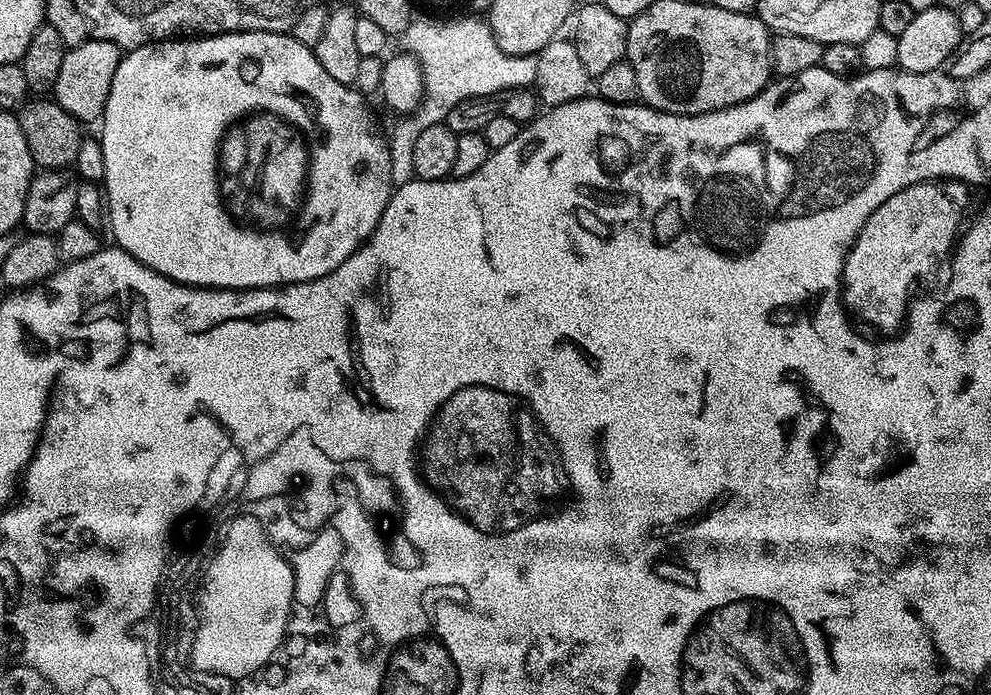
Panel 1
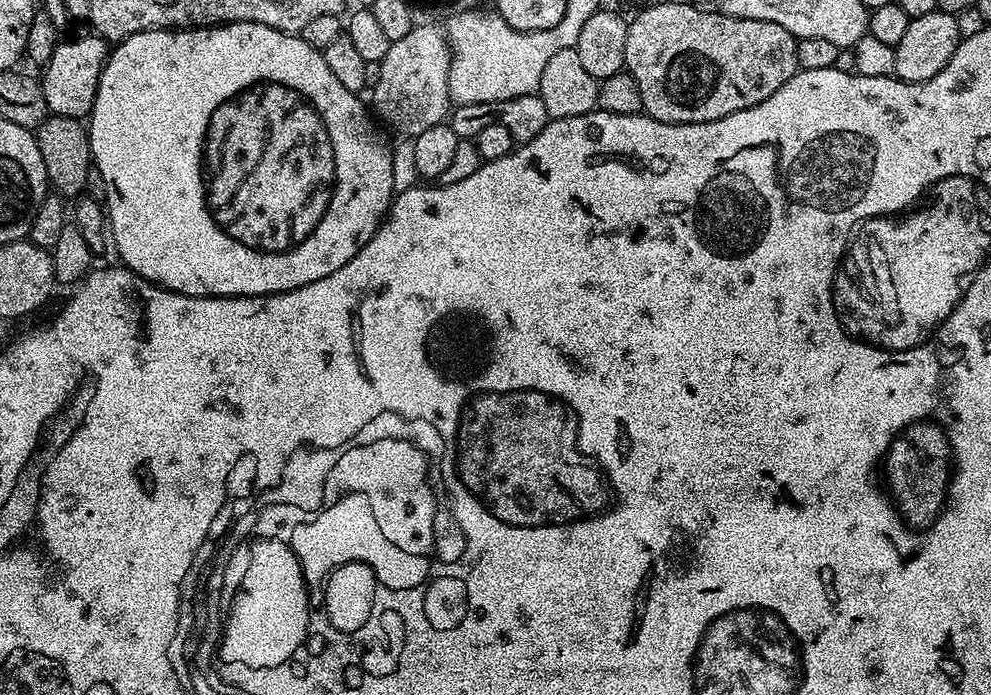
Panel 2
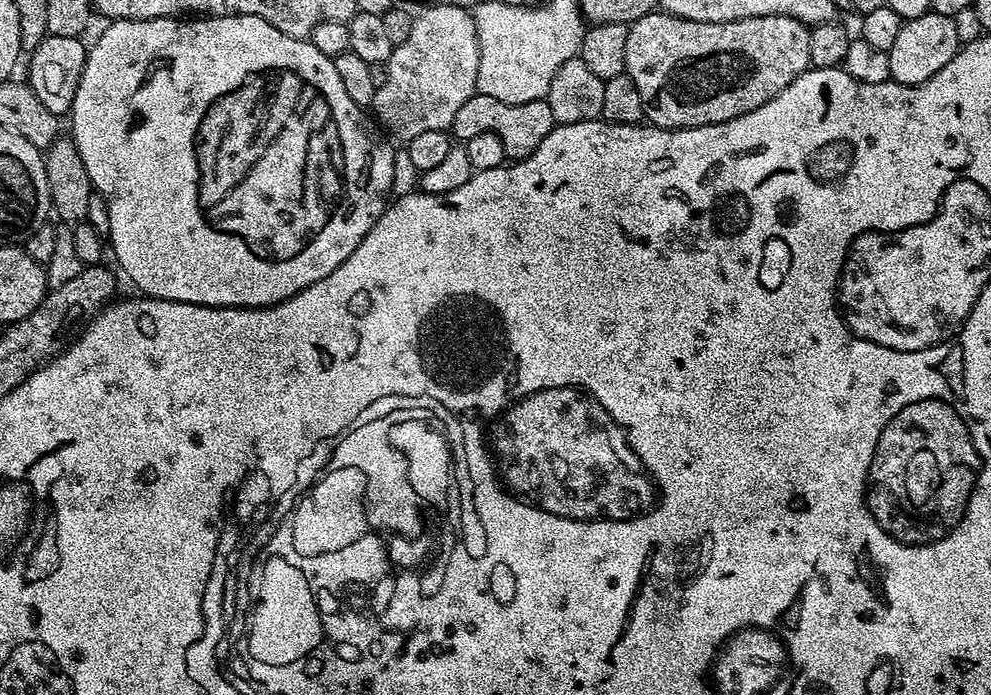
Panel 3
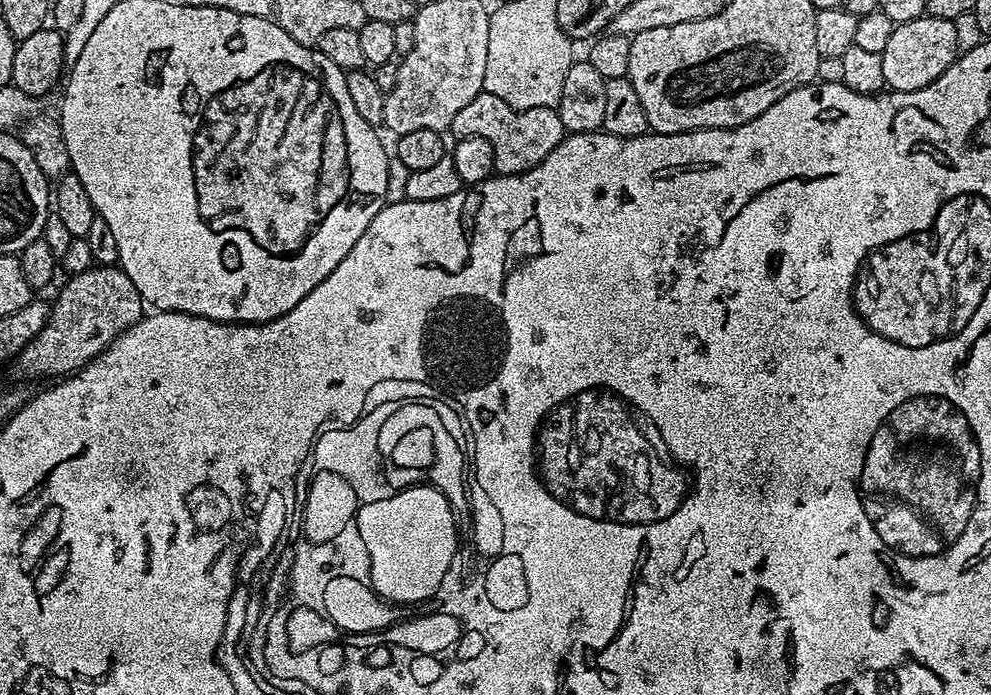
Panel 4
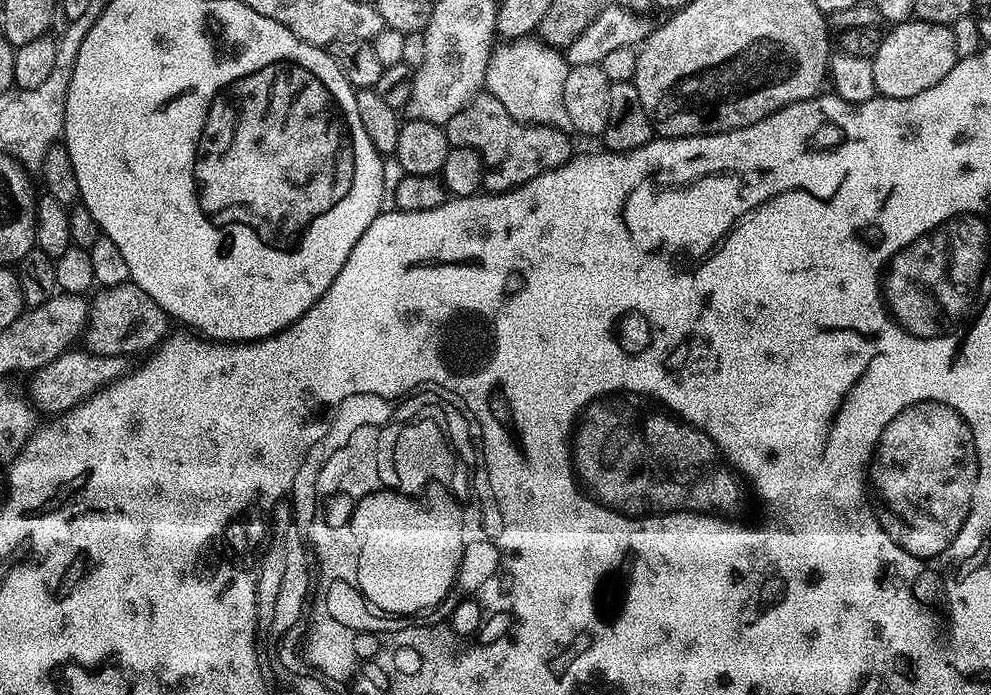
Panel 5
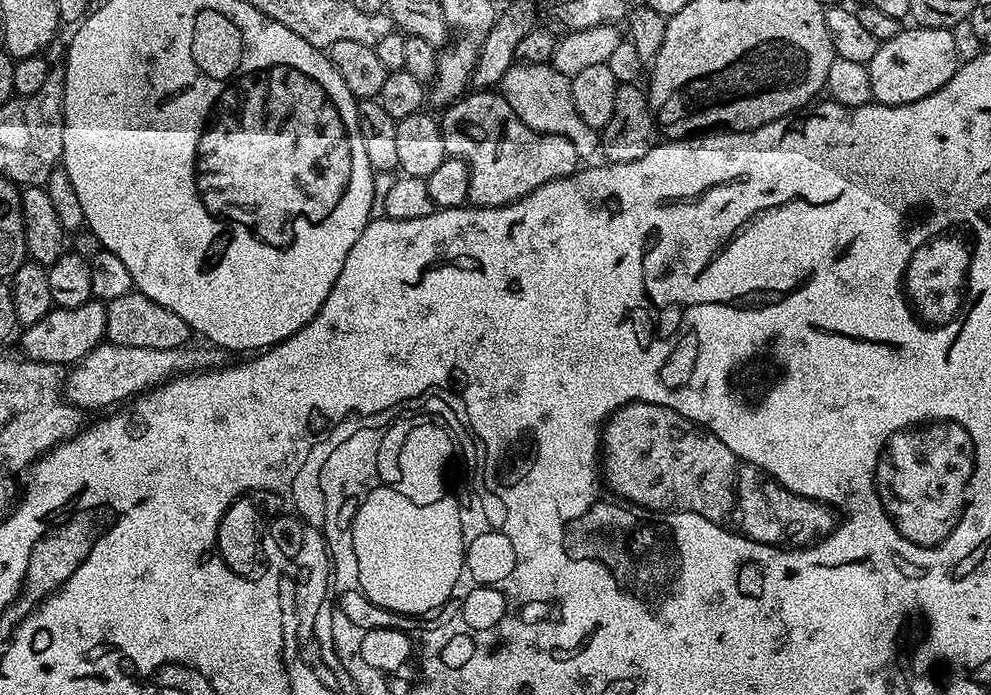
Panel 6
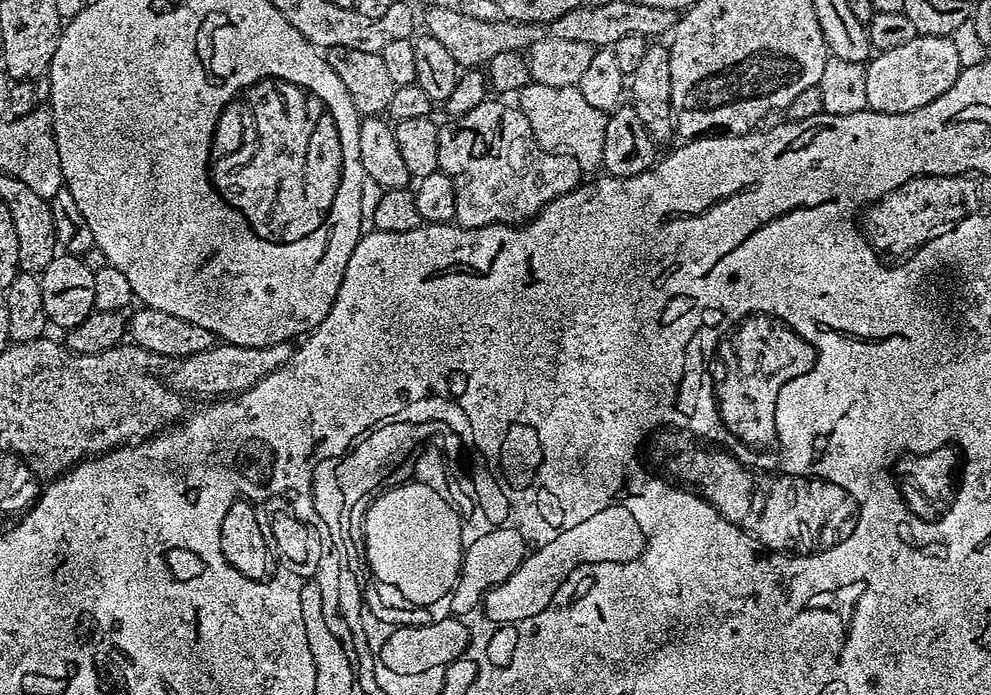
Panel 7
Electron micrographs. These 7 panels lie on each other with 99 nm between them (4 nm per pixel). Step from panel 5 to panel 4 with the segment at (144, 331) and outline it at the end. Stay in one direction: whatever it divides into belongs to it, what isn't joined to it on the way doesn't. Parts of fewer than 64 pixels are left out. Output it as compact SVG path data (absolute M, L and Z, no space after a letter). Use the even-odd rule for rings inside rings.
M93 266L84 272L69 275L67 279L61 286L56 301L51 301L46 326L42 326L37 336L16 355L16 372L28 380L36 380L39 376L63 378L84 368L146 314L144 299L138 294L134 282L130 282L130 278L118 266Z

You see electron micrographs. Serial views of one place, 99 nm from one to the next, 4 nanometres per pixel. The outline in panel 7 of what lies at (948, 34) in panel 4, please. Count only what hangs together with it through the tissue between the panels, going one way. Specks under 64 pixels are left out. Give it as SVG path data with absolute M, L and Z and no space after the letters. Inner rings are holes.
M916 36L914 42L905 42L894 50L876 52L869 59L864 73L866 74L866 102L873 112L882 114L906 114L910 110L918 110L918 106L926 106L934 102L934 98L942 98L950 86L958 78L961 67L958 54L951 36Z

